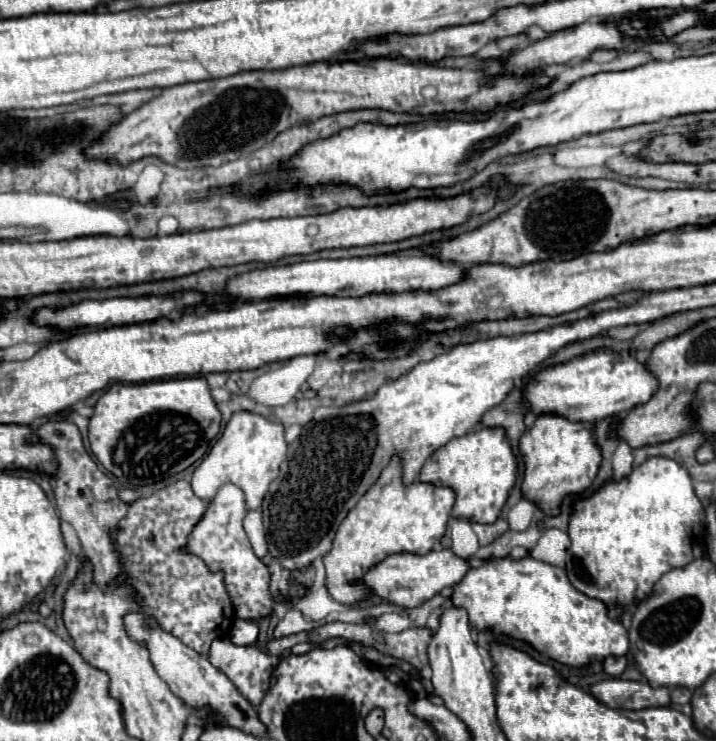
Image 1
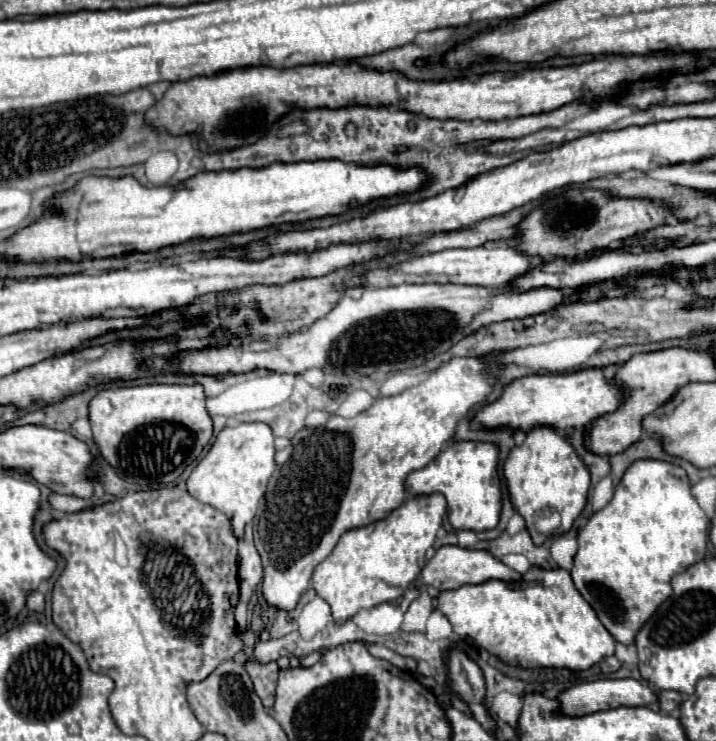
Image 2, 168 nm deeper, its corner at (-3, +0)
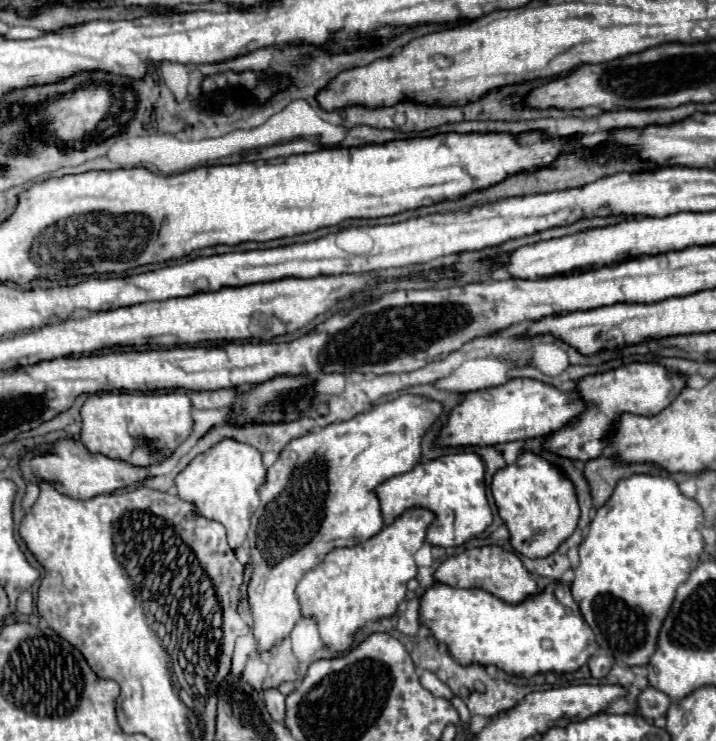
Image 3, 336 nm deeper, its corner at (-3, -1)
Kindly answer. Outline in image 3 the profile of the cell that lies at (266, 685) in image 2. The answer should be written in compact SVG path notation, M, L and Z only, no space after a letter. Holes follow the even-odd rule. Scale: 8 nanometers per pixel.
M264 689L262 695L264 695L266 709L272 715L272 719L282 723L284 721L284 695L278 689Z

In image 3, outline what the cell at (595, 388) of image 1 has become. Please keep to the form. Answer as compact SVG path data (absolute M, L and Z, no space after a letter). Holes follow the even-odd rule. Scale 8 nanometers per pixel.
M510 379L504 385L484 391L470 391L448 417L446 427L436 439L436 445L500 445L516 439L534 439L552 435L566 427L586 409L584 399L576 391L560 391L536 379Z

